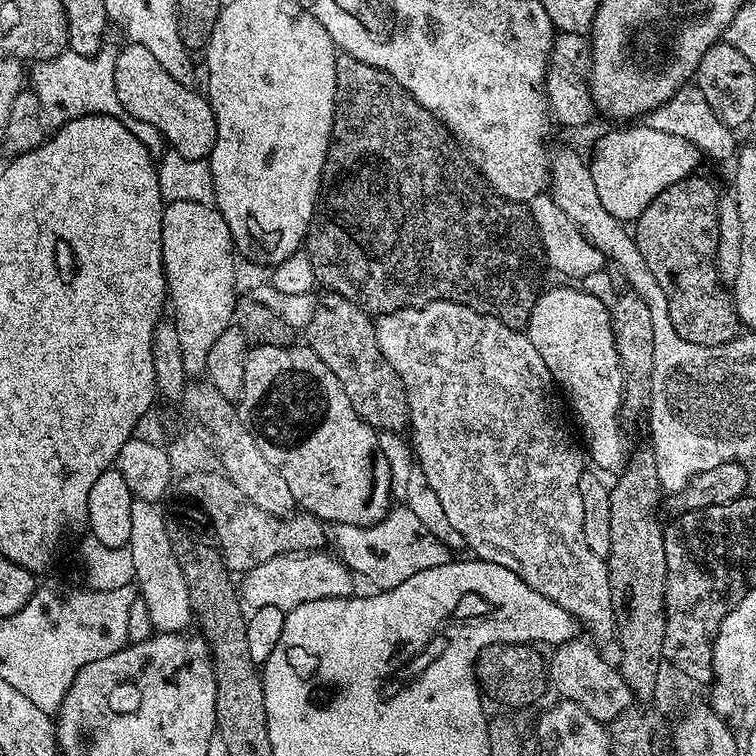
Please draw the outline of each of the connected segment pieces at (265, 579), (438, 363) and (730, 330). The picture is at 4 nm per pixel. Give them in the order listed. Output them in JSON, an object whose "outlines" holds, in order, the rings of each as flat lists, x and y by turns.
{"outlines":[[[317,550,310,553,288,553,270,558,249,572,243,573,239,581,239,598,249,609,276,606,289,612,308,601,328,597,349,597,355,591,353,573,340,559,331,553]],[[431,300,428,304,399,308,396,312,379,317,375,325,378,346,408,396,408,428,412,432,410,447,422,474,426,474,430,490,438,494,438,502,442,502,446,518,453,524,454,530,462,534,467,551,472,551,469,553,475,559,494,562,498,566,506,566,506,570,514,570,518,578,526,582,526,586,538,590,538,594,548,598,552,604,562,606,562,610,576,617,583,627,585,624,594,635,608,636,611,632,613,635,618,628,618,616,614,611,614,593,608,577,608,565,605,557,594,554,594,550,586,546,586,534,582,534,582,494,578,494,578,482,586,471,586,452,577,437,575,440,571,430,564,425,563,414,556,412,557,393,554,391,552,375,546,362,542,362,542,354,534,350,528,335,506,326,498,318,484,316,465,304,455,304,449,300]],[[693,174,662,190,634,221,636,245,642,250,642,258,646,258,646,266,650,266,650,274,658,278,658,286,666,294,674,330,683,340,698,346,724,346,738,335,731,295,712,296,718,285,717,203,718,192,712,189,711,182]]]}

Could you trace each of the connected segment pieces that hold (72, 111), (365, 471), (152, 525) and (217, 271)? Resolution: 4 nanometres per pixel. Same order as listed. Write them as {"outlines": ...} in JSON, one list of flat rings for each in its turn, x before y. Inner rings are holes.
{"outlines":[[[111,47,101,48,97,56,83,56,66,51,52,60,41,60,30,72,30,90,38,98,42,115,49,125,59,126,79,116,125,115,114,88,117,53]],[[265,344,249,347,248,357,244,363,244,373,242,374,242,394,236,404,236,413,240,419,240,424,246,426,246,430,250,430,250,438,254,438,254,446,258,446,258,450,262,450,262,458,266,458,266,462,270,462,270,466,274,466,274,470,278,470,278,474,282,474,282,482,286,482,286,486,290,486,290,494,294,494,297,505,306,510,307,515,314,516,317,520,327,522,332,526,350,523,358,527,370,527,387,515,394,500,391,472,388,469,386,458,380,452,377,429,371,428,356,413,354,406,350,406,350,398,346,398,346,390,342,390,342,382,338,382,338,378,334,378,334,374,326,366,326,362,322,362,322,358,318,358,318,354,314,354,312,348,307,346,296,347,279,348]],[[133,499,130,506,130,538,127,550,134,558,135,587,138,589,142,606,148,611,148,621,157,633,185,631,184,627,193,622,190,594,187,593,186,581,174,558,168,537,168,524,159,512,160,508,145,500]],[[167,202,164,206,164,217,162,218,162,258,164,259,164,283,166,285,166,296,170,301,170,308,172,304,172,316,170,316,171,323,175,324,178,330,178,343,182,346,182,366,186,370,188,378,200,378,206,373,206,354,210,354,210,349,213,348,214,342,218,337,221,336,222,330,233,327,234,321,232,315,236,309,236,302,238,299,238,293,236,293,236,260,237,257,234,255,234,245,232,242,232,235,230,234,230,226,226,226,226,218,222,218,222,214,212,204,203,204,202,202]]]}

